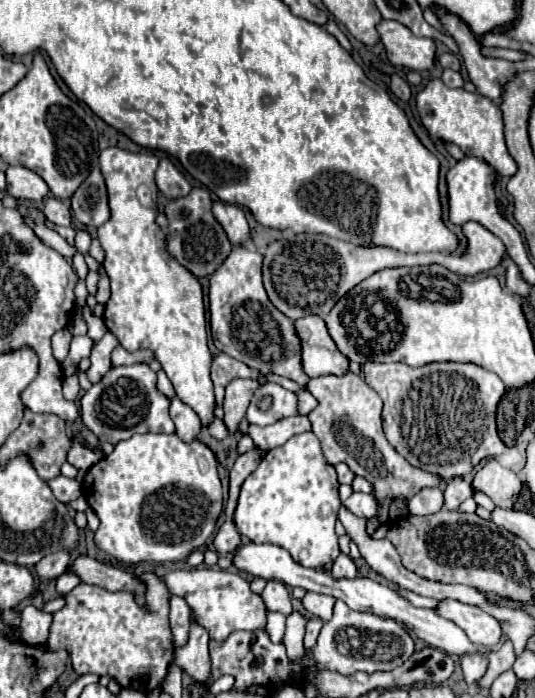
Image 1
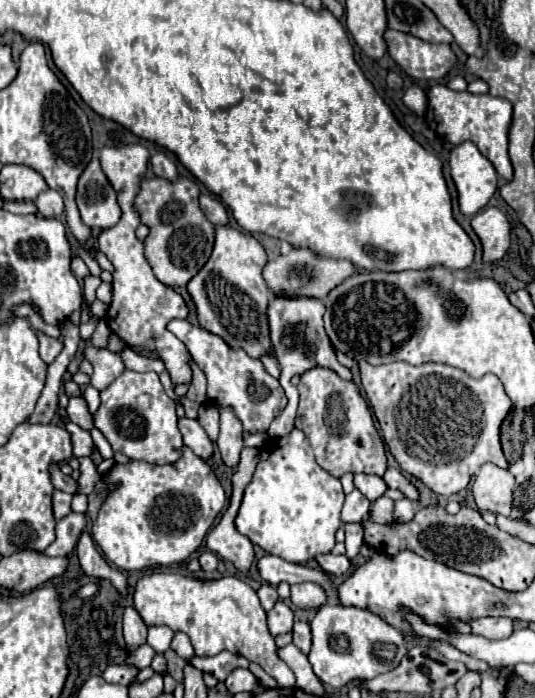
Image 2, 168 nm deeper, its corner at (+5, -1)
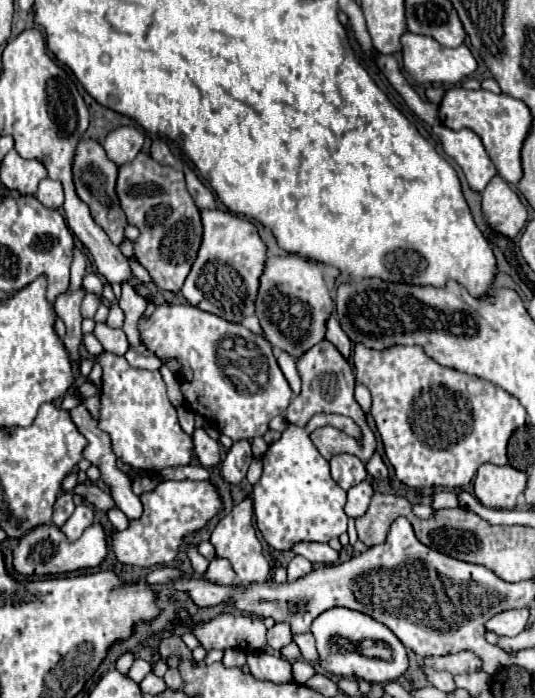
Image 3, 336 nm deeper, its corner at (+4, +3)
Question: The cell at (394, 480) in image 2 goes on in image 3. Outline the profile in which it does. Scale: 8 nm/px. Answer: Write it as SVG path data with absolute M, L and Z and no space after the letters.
M375 454L369 462L367 462L367 472L373 476L373 478L387 478L389 476L389 470L387 470L387 466L385 466L385 462L383 462L383 458L379 456L379 454Z

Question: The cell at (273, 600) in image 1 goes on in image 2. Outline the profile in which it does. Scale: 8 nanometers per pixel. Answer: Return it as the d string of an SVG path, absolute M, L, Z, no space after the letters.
M278 600L274 604L274 608L268 612L268 628L270 628L270 634L272 636L278 636L278 634L286 634L292 630L292 610L282 602Z

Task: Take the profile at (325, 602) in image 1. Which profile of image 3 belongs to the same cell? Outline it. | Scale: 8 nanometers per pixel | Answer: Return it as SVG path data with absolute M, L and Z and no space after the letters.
M295 556L295 558L289 562L289 566L287 566L289 582L299 580L301 576L307 576L309 572L313 572L313 564L311 564L307 558L303 558L303 556Z

